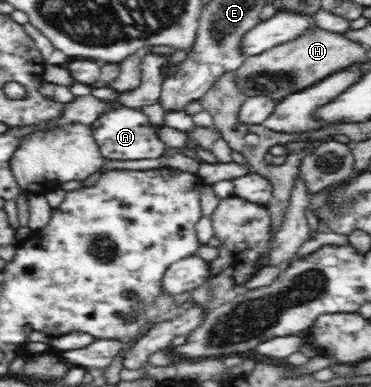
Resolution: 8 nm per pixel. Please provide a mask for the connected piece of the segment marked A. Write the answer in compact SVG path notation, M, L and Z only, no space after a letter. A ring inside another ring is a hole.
M120 105L106 112L104 116L98 117L92 124L93 137L99 146L99 151L105 159L110 160L142 160L142 158L160 158L163 155L166 145L156 135L154 127L148 117L132 108Z

